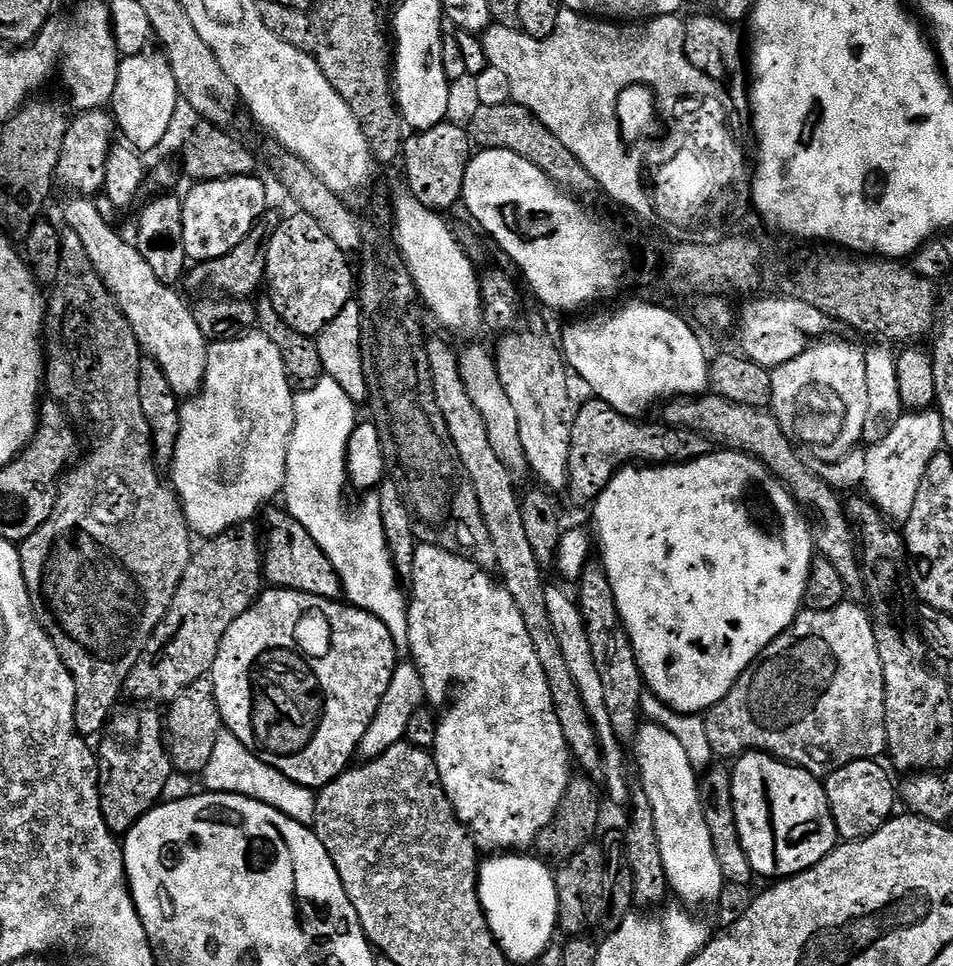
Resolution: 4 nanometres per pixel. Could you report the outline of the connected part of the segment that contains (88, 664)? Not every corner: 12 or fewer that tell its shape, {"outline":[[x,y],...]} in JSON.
{"outline":[[86,452],[19,545],[105,731],[192,561],[153,452]]}

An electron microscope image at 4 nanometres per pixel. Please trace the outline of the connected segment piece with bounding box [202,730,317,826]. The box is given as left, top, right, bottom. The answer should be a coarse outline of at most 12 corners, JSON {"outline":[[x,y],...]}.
{"outline":[[217,734],[207,791],[248,796],[299,824],[316,823],[317,793]]}

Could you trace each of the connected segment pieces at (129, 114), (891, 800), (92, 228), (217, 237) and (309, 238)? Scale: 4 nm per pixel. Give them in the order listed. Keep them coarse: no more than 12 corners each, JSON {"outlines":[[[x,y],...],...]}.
{"outlines":[[[121,59],[110,105],[144,154],[167,138],[178,103],[169,60]],[[876,760],[823,781],[841,841],[865,840],[897,811]],[[92,200],[64,220],[178,398],[209,341],[187,304]],[[255,175],[191,185],[181,206],[189,261],[222,258],[268,204]],[[298,210],[273,232],[265,283],[317,336],[352,300],[349,259]]]}

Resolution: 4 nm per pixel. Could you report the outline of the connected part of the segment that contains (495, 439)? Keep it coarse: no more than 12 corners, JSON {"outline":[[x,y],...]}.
{"outline":[[480,346],[459,353],[459,372],[513,479],[529,473],[515,409]]}

